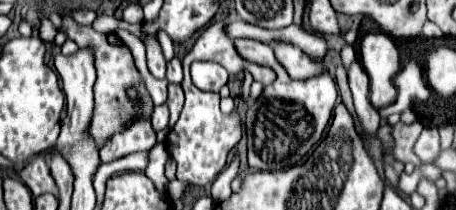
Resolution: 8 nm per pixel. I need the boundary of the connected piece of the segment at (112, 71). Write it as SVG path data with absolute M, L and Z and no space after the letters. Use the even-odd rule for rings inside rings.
M62 17L60 31L66 33L67 38L75 41L80 49L94 49L94 67L96 67L98 79L96 79L96 85L94 85L96 107L94 107L94 117L92 117L90 133L94 135L94 139L96 139L98 145L102 145L112 133L120 131L122 125L126 121L130 121L132 117L138 117L138 115L144 117L144 115L152 113L152 99L148 97L148 93L144 89L144 81L138 75L138 69L134 65L130 49L110 45L106 35L98 33L92 27L88 27L88 25L78 25L72 17ZM130 85L138 87L138 91L140 91L140 105L132 105L132 103L126 101L124 89L130 87Z

